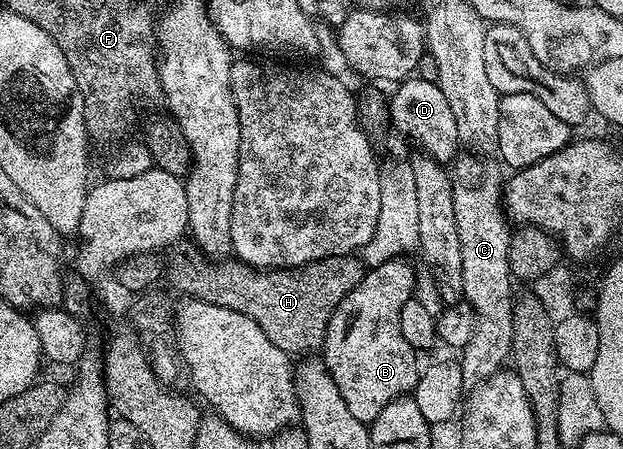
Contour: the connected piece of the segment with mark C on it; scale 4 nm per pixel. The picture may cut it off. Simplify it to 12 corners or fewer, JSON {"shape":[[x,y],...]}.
{"shape":[[490,158],[450,168],[461,289],[457,362],[474,389],[508,362],[513,230]]}

